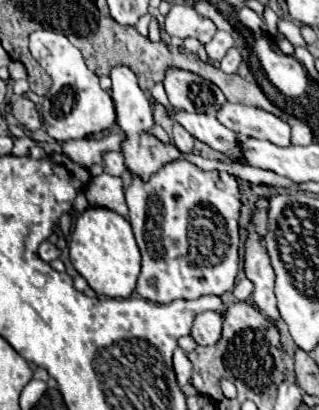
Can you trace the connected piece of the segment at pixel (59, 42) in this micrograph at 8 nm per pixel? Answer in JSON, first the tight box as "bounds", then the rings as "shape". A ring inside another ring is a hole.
{"bounds":[29,29,117,141],"shape":[[[39,29],[29,35],[29,51],[31,55],[41,61],[39,65],[47,71],[53,85],[43,101],[43,123],[47,133],[55,141],[69,141],[69,139],[85,139],[89,135],[99,135],[115,125],[117,113],[113,99],[107,91],[101,89],[99,77],[87,69],[85,61],[81,59],[81,51],[63,35],[51,29]]]}

